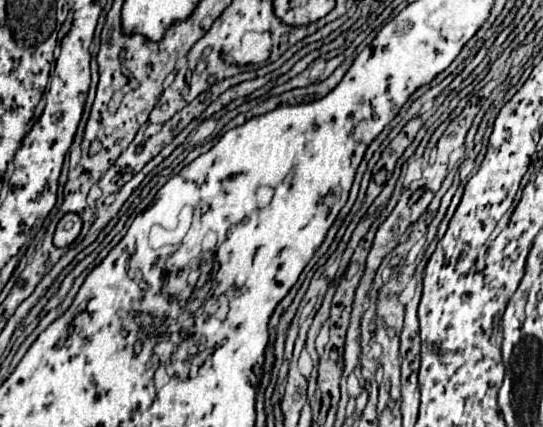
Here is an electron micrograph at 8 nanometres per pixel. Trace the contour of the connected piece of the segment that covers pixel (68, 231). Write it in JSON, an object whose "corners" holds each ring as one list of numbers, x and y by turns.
{"corners":[[67,213,67,215,59,221,59,225,57,225,57,229,55,229,55,239,53,239,53,243,55,243,55,247,65,249,65,247,69,247,69,245,77,239,79,233,81,233,81,217,77,217,75,213]]}

